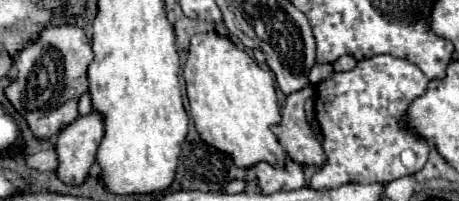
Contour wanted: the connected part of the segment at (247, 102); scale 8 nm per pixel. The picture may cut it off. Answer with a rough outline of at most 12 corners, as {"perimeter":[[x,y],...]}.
{"perimeter":[[198,33],[184,65],[200,139],[236,167],[288,161],[274,77]]}

